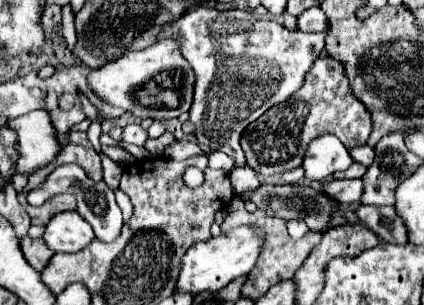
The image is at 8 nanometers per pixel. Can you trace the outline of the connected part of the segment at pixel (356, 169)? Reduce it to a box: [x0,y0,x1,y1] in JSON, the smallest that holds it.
[333,163,367,179]

